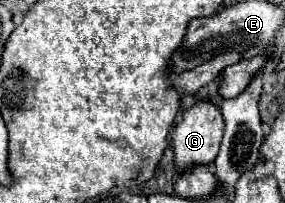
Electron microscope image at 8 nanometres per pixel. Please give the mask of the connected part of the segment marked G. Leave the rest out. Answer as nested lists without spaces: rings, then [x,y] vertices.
[[[196,99],[196,103],[182,115],[182,121],[178,121],[172,131],[176,171],[182,173],[194,165],[208,165],[210,161],[214,161],[220,149],[222,135],[224,135],[224,119],[220,109],[210,99]]]

